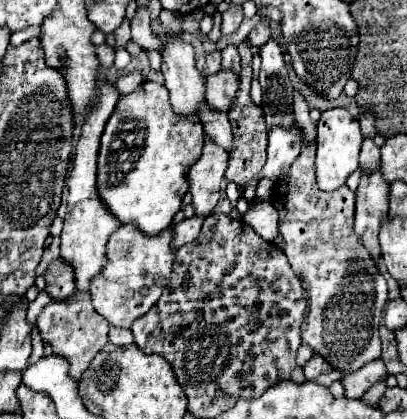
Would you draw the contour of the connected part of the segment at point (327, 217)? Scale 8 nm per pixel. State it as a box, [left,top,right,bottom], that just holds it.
[272,140,386,374]

